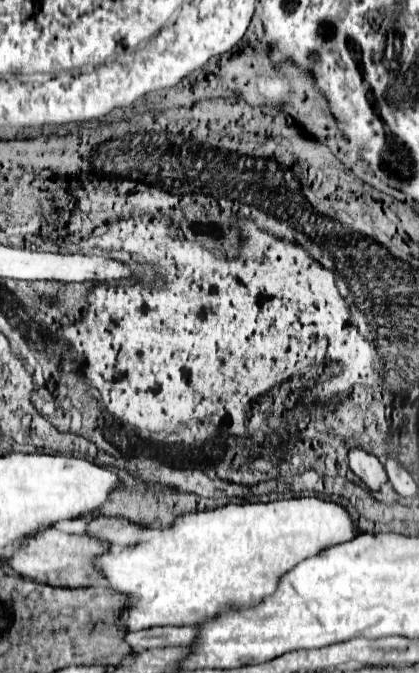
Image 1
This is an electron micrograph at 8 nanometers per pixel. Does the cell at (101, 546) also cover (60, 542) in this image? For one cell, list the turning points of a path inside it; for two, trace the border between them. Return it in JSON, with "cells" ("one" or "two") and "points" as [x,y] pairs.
{"cells":"one","points":[[81,552]]}

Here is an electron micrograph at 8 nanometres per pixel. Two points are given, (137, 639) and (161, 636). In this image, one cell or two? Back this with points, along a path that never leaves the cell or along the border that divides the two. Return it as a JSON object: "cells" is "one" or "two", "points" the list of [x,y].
{"cells":"one","points":[[143,634],[160,634]]}

